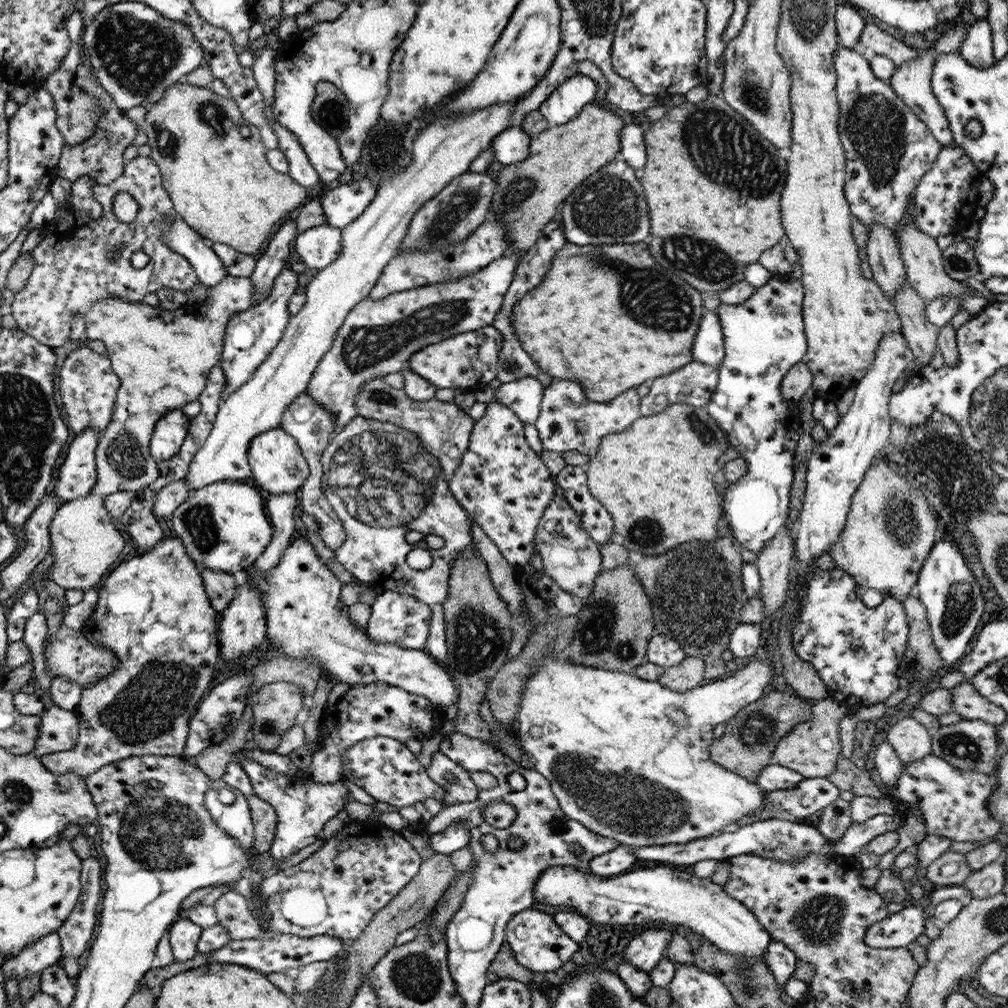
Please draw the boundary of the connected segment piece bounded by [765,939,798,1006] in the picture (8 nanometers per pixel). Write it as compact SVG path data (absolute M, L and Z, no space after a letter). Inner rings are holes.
M771 939L770 943L768 943L768 949L766 949L765 963L779 985L781 999L793 1006L797 1000L785 994L785 987L792 974L796 972L796 964L798 964L796 953L786 947L786 944Z

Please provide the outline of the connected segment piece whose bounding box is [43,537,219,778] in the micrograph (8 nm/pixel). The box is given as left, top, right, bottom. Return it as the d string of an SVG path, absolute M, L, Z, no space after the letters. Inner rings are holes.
M162 538L156 547L150 550L140 551L135 557L117 565L116 570L104 580L101 588L98 590L98 600L94 612L89 616L84 630L90 634L89 640L103 644L107 648L113 650L118 657L118 668L116 672L112 672L108 678L102 678L94 684L90 684L88 688L82 689L80 702L74 708L74 712L79 717L79 740L78 745L70 751L61 753L52 753L44 756L46 767L53 773L62 774L72 771L81 777L95 774L102 767L109 764L119 762L130 757L142 755L158 755L158 756L178 756L182 755L187 748L188 738L188 720L190 716L196 712L196 706L200 702L200 698L204 696L204 692L208 690L208 684L214 678L214 666L218 662L218 624L216 624L216 611L211 604L211 599L207 595L206 585L203 581L202 569L192 560L187 552L183 540L177 538Z

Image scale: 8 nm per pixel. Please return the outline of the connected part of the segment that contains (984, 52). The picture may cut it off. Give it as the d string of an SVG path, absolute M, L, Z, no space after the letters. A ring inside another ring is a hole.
M983 19L968 29L959 53L970 66L985 69L996 62L992 43L992 30L988 22Z

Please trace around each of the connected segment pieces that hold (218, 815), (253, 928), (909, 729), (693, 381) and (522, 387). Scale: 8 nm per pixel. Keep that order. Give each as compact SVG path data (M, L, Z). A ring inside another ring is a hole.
M218 779L211 784L205 804L212 820L234 836L242 850L247 849L248 853L255 852L254 821L251 818L251 807L246 795L230 786L228 782ZM222 788L234 793L234 801L231 804L223 804L220 801L218 792Z
M236 891L224 892L212 906L216 910L219 924L226 927L230 940L270 938L261 922L251 914L247 900Z
M913 717L894 722L886 738L903 764L912 764L931 754L932 732Z
M690 362L683 368L676 370L672 375L656 378L652 382L650 392L640 402L641 416L660 414L670 404L688 404L689 406L705 407L710 401L712 394L716 391L718 382L718 369L700 362Z
M533 377L502 383L496 389L493 400L510 408L524 425L536 423L541 410L544 386Z

